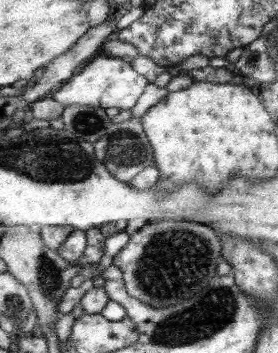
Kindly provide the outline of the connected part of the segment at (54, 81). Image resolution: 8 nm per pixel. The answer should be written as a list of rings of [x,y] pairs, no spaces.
[[[107,20],[105,24],[90,26],[65,54],[57,56],[51,64],[47,65],[47,68],[44,68],[41,78],[36,79],[34,86],[21,94],[21,99],[32,104],[45,98],[47,92],[59,90],[85,66],[85,63],[94,58],[94,52],[99,50],[107,38],[114,37],[117,31],[116,26],[117,23],[113,20]]]

